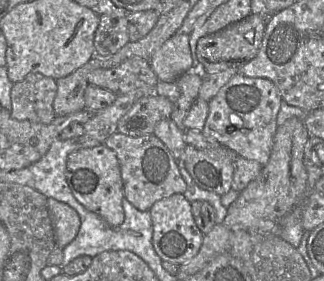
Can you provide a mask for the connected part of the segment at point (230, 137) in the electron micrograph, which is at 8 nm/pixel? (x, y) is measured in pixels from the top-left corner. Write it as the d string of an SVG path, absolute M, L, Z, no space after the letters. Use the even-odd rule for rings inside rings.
M236 73L209 101L209 112L202 132L241 157L265 166L277 131L281 103L282 97L270 79Z

